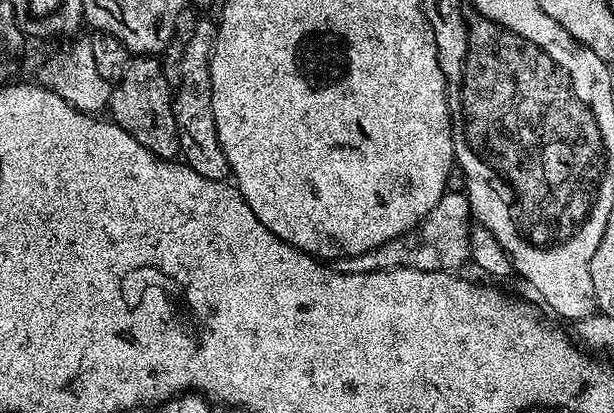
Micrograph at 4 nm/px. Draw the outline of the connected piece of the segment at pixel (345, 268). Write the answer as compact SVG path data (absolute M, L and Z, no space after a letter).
M448 193L441 197L439 204L427 212L427 216L414 230L408 230L403 236L389 240L387 244L379 244L379 248L371 248L371 252L363 252L359 256L338 258L335 268L344 274L366 274L367 272L383 272L399 268L415 268L435 272L460 271L464 262L470 261L469 235L471 233L471 209L468 197L464 193Z

